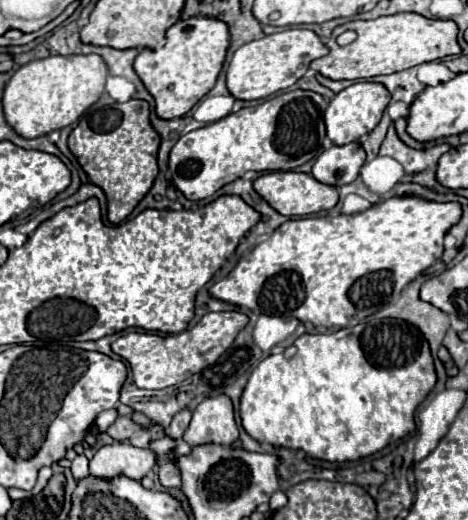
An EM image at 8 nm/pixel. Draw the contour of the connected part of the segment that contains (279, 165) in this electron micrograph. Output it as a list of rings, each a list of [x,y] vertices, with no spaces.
[[[287,91],[183,135],[169,155],[173,185],[191,201],[211,197],[247,171],[291,171],[323,151],[325,99],[313,91]]]

